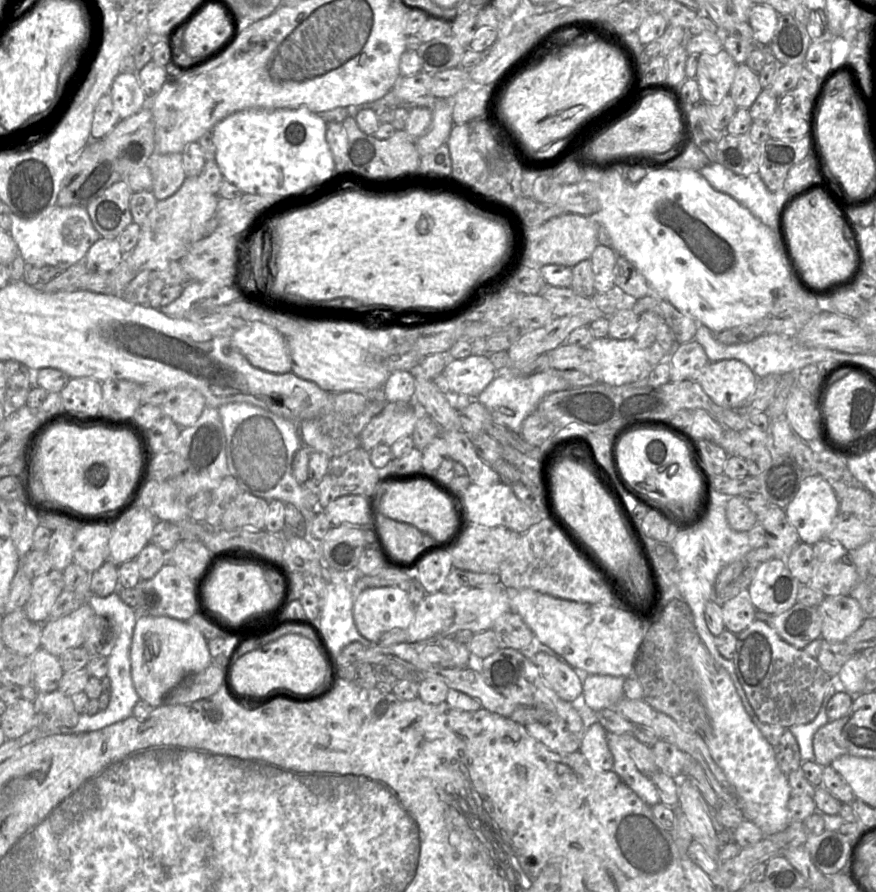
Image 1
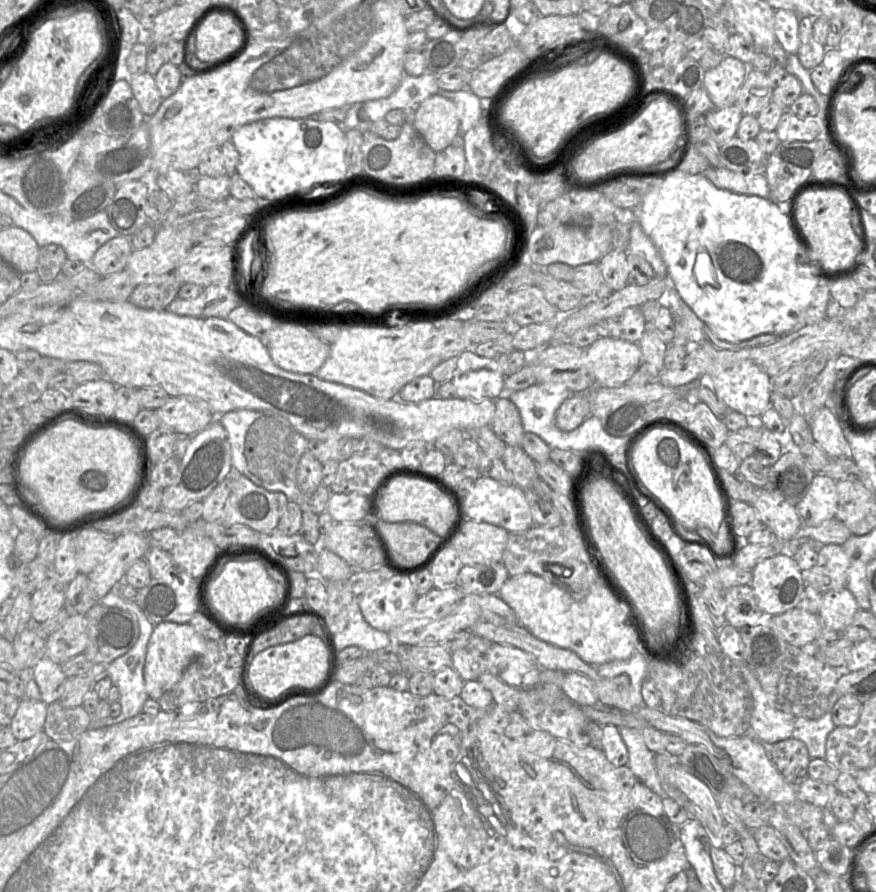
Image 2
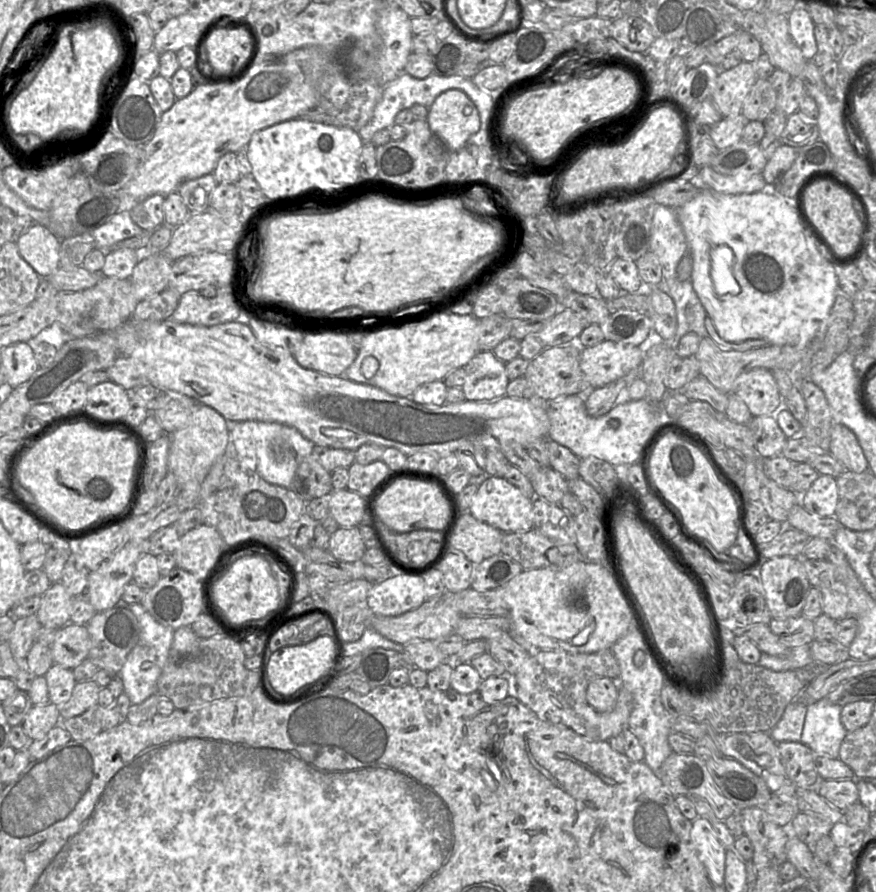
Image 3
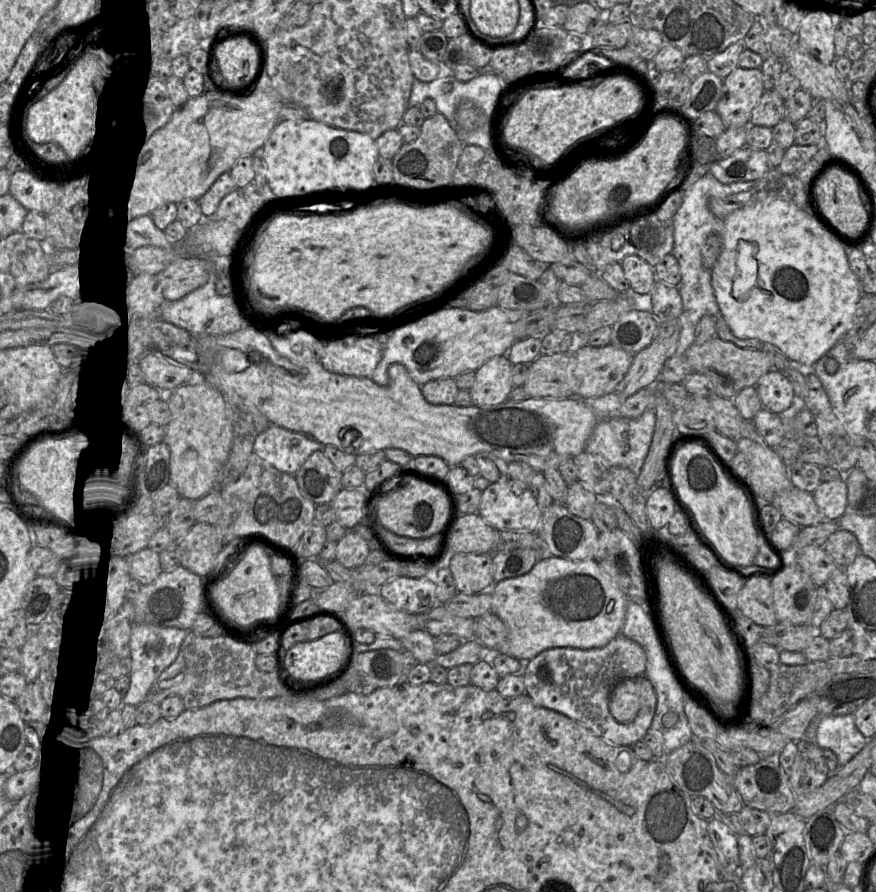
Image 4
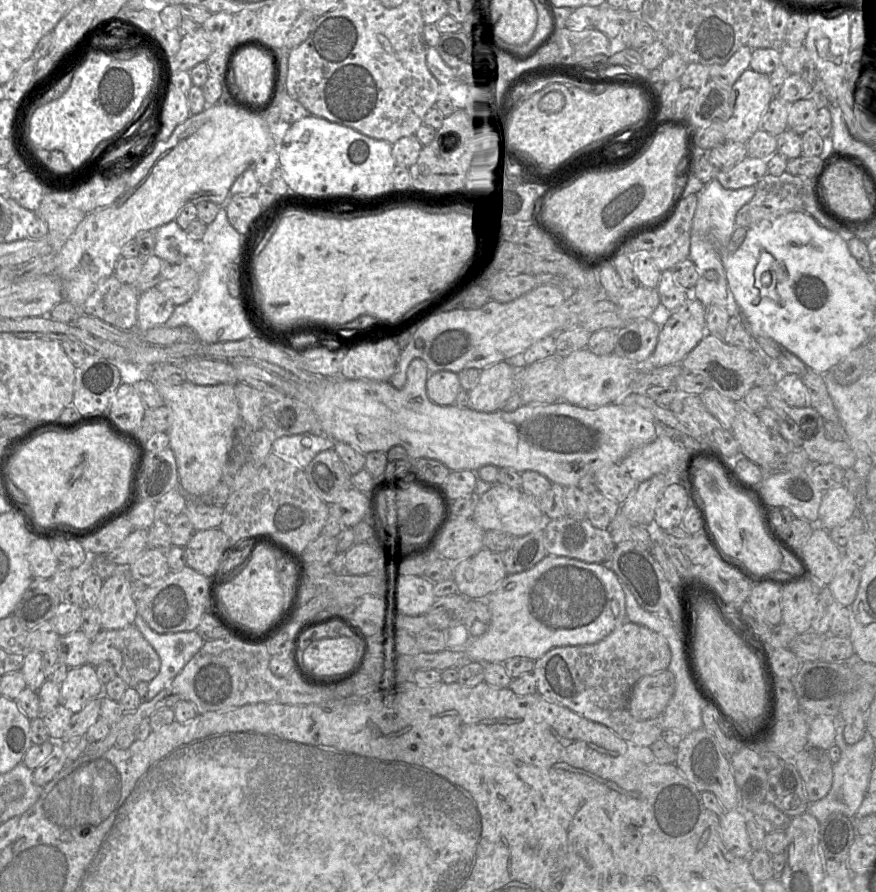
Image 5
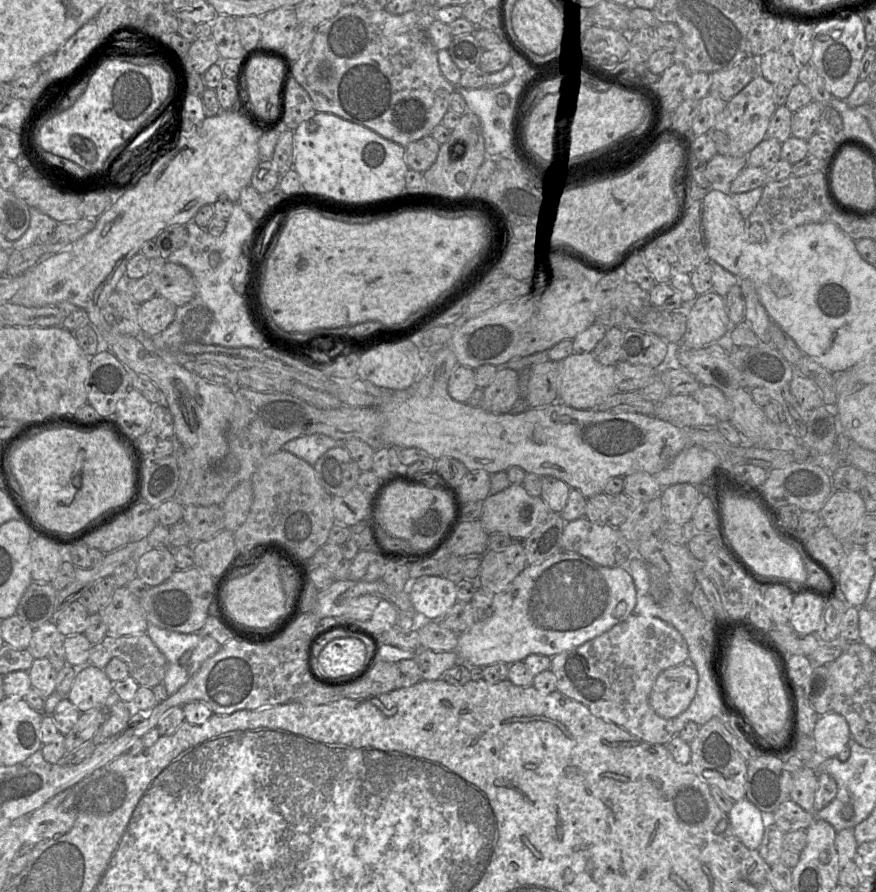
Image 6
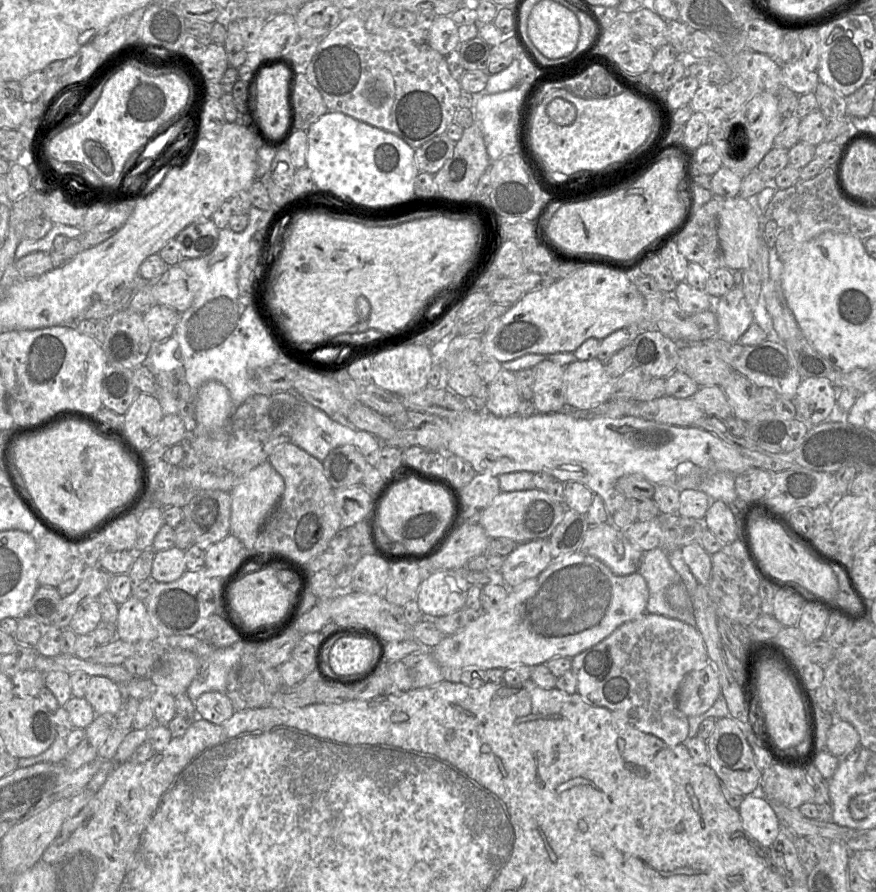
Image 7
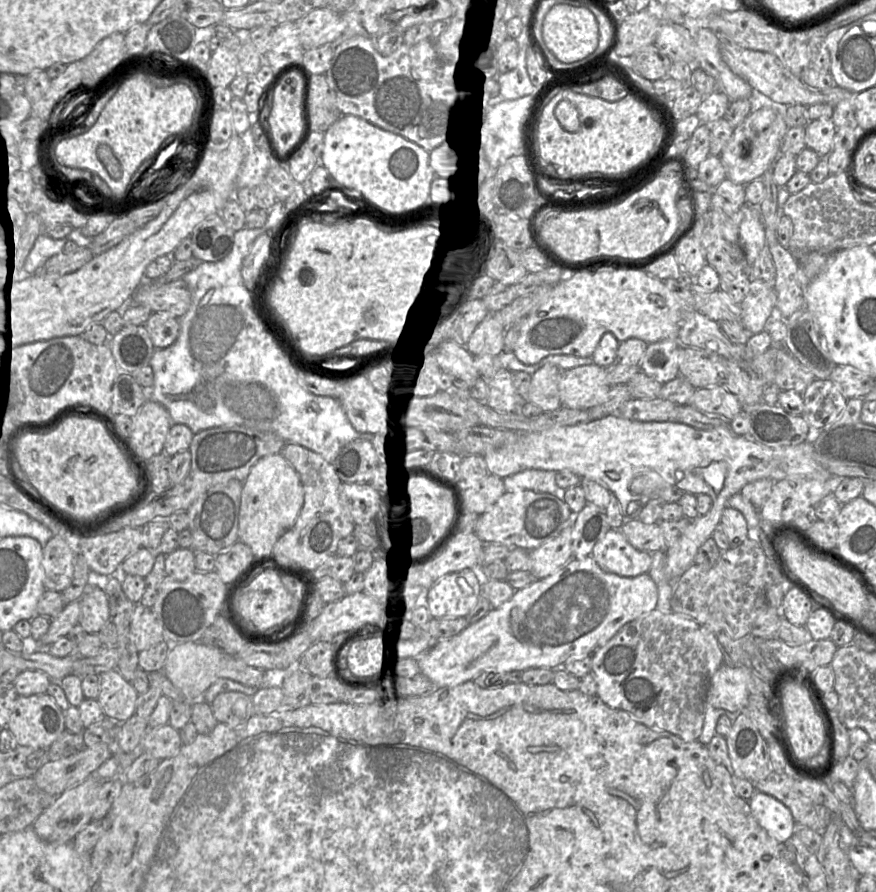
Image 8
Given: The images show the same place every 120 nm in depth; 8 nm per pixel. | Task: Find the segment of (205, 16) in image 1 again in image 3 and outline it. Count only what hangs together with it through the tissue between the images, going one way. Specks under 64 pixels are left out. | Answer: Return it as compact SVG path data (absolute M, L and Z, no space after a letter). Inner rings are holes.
M217 29L207 38L205 50L217 72L237 78L250 64L253 43L245 29Z

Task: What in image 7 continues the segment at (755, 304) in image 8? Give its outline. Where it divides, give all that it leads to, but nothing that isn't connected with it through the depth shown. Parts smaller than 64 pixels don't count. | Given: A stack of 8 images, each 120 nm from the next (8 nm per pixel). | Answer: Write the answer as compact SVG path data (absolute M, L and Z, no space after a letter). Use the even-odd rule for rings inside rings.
M734 272L735 287L720 298L714 298L714 312L717 317L717 337L728 343L737 343L743 333L754 322L741 288L741 272Z

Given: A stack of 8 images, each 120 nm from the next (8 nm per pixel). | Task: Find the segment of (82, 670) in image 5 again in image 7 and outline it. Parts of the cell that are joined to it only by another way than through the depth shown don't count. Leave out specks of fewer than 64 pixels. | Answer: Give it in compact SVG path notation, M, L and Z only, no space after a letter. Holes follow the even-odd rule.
M99 675L89 678L84 698L97 715L116 715L122 705L119 685L111 679Z

